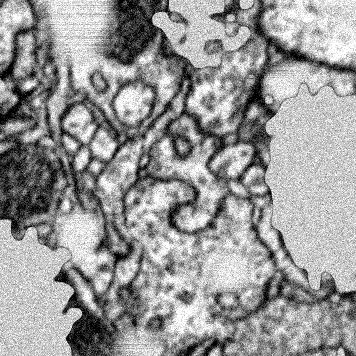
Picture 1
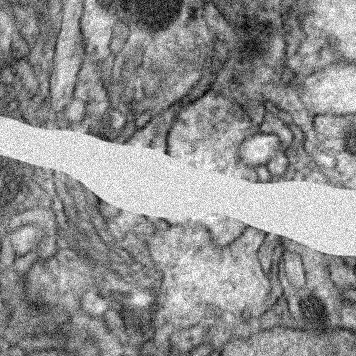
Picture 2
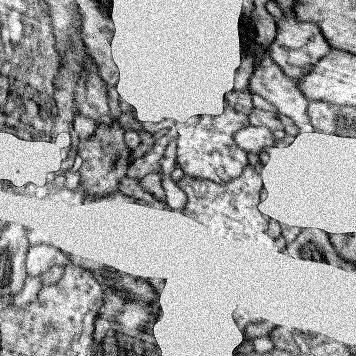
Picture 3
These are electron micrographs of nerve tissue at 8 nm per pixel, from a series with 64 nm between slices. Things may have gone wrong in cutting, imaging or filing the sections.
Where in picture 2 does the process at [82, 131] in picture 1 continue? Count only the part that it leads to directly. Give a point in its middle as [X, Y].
[88, 88]

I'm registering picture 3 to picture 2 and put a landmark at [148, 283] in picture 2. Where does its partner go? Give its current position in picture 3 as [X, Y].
[141, 298]

